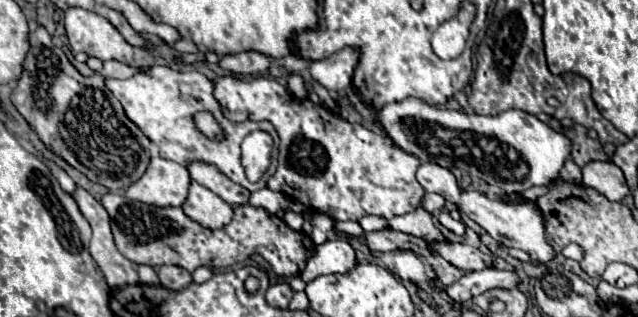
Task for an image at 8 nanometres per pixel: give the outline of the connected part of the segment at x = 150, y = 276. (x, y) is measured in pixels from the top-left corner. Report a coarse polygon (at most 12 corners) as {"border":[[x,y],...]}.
{"border":[[147,265],[139,267],[143,285],[159,285],[157,273]]}

